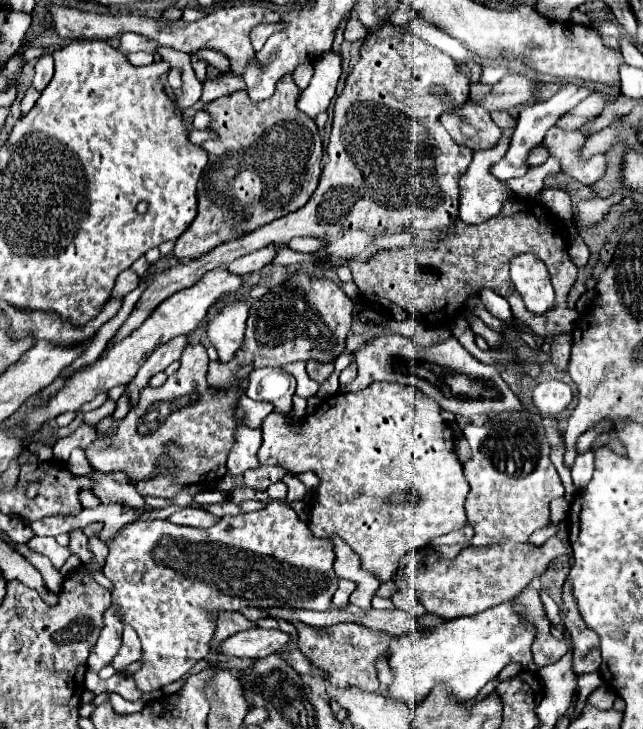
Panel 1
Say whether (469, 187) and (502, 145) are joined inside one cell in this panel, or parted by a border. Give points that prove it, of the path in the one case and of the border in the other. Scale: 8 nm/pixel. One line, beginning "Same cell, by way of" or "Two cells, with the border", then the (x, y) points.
Same cell, by way of (472, 181)

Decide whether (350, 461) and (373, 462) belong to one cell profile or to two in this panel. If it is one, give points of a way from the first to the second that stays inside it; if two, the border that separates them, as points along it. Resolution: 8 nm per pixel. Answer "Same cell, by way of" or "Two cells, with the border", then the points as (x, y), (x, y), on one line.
Same cell, by way of (363, 470)

